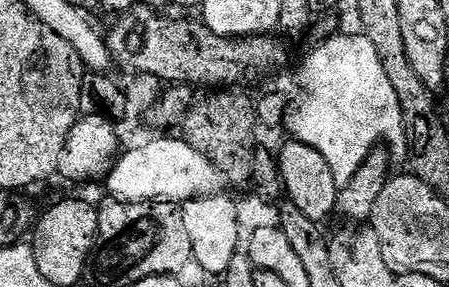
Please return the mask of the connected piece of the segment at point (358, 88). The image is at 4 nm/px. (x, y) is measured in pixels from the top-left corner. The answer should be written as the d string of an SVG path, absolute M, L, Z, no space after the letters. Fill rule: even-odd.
M355 32L355 34L343 34L341 36L335 36L329 39L327 42L323 43L321 46L317 47L305 60L299 70L299 76L297 78L299 82L299 90L301 92L297 104L290 107L289 111L285 113L285 130L290 133L289 136L294 141L299 141L305 143L317 151L323 154L323 157L327 159L327 163L333 171L333 177L335 178L336 186L338 189L345 188L351 178L359 170L361 164L368 158L370 152L378 147L378 144L383 141L386 144L391 156L394 159L399 160L399 158L406 159L408 157L408 144L406 142L405 131L403 130L402 124L402 111L399 109L399 102L396 97L395 90L392 89L391 82L388 81L387 74L384 73L383 64L379 59L379 54L376 53L375 46L372 45L371 40L364 36L364 33Z

